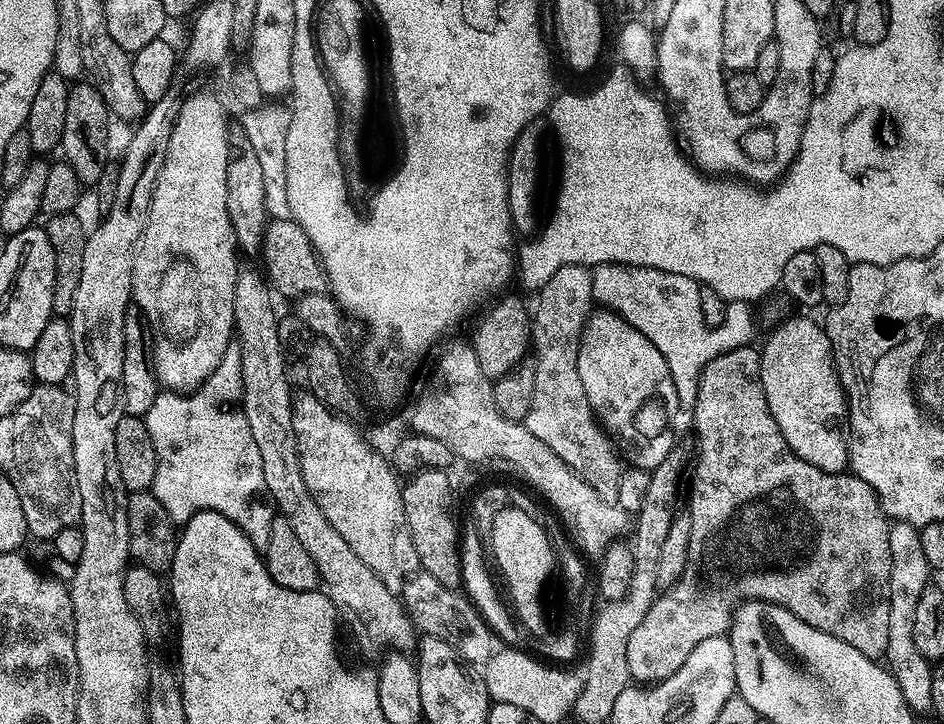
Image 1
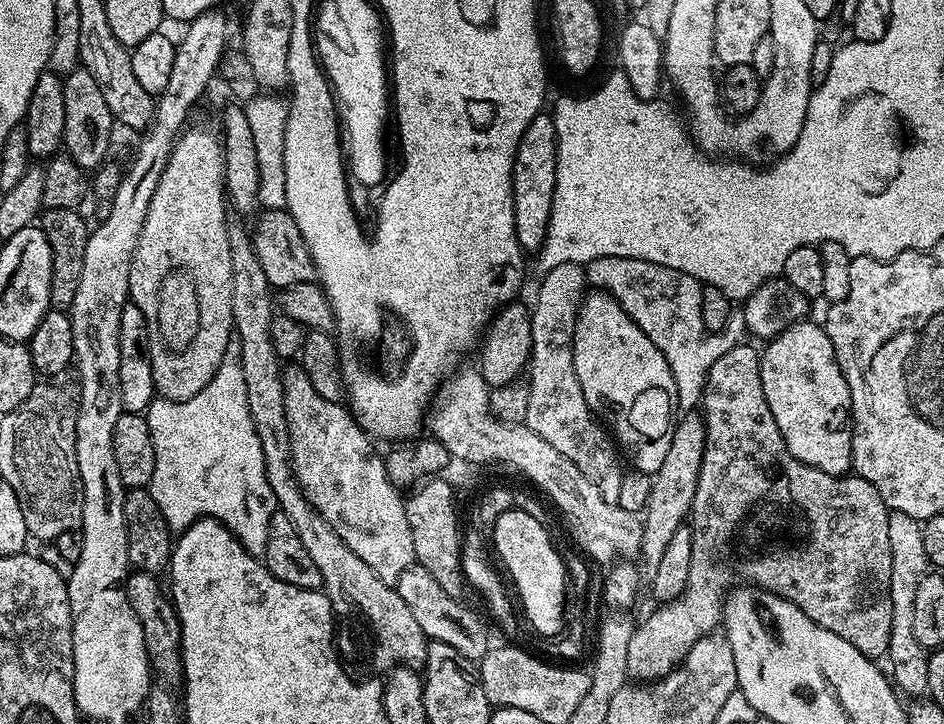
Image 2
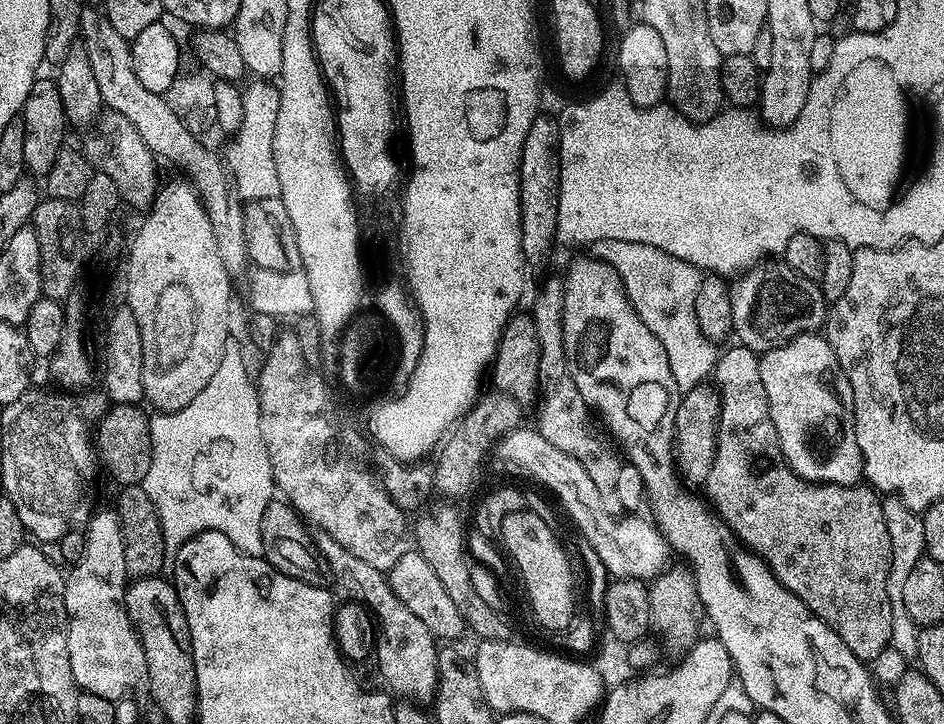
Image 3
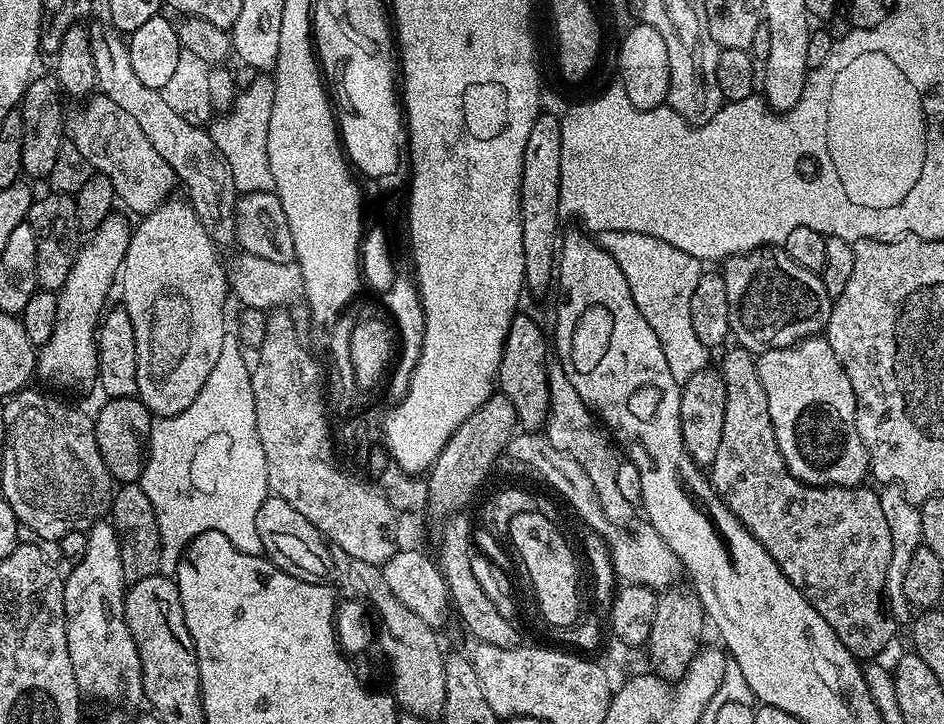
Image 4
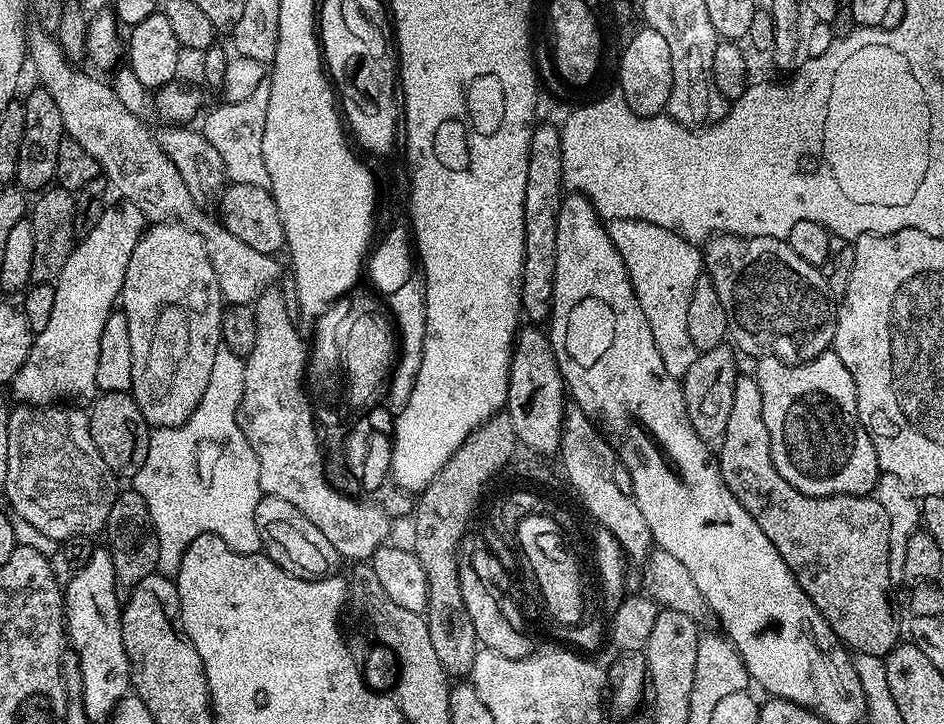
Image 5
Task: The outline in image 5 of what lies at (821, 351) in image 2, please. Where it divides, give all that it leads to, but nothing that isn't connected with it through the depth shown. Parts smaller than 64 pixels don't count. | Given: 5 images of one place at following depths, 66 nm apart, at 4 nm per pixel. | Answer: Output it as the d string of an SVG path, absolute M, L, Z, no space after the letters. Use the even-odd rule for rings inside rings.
M826 351L805 364L785 364L773 356L761 356L755 364L754 375L762 392L762 422L770 434L770 454L778 474L807 496L875 493L880 463L860 421L854 378L836 351Z

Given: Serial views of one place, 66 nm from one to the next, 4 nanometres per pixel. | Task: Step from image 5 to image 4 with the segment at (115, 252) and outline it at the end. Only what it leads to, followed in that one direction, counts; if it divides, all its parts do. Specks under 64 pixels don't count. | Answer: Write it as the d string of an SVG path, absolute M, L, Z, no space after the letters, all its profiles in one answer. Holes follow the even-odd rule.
M113 212L108 215L98 230L81 245L69 277L57 295L58 318L55 319L54 334L39 351L37 373L62 388L86 390L94 388L97 383L96 334L108 304L108 294L123 267L132 237L129 217L122 214Z

